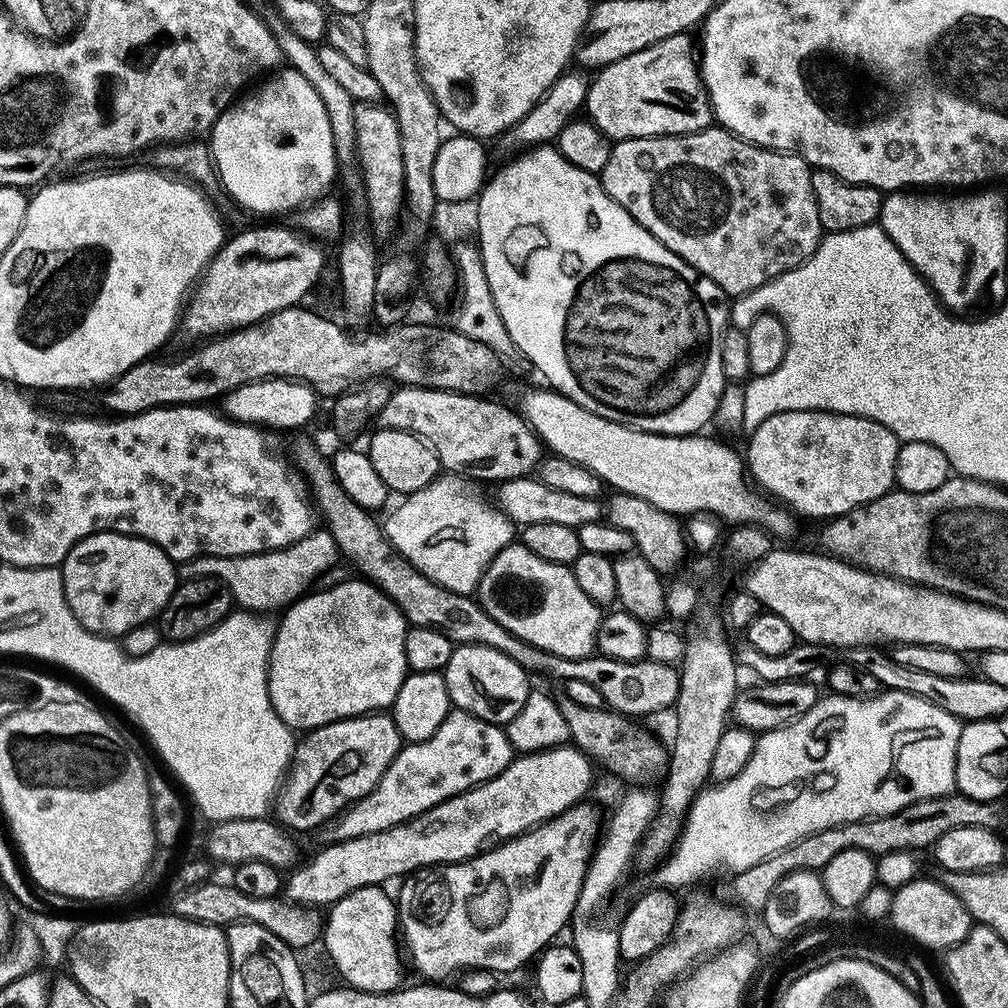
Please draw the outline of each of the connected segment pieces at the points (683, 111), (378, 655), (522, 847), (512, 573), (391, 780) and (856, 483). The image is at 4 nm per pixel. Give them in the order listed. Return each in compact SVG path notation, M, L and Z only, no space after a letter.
M689 33L635 51L601 69L589 83L584 112L611 141L682 136L711 127L714 117L698 71L696 46Z
M364 578L360 580L344 580L322 590L309 591L292 602L284 611L283 618L277 623L275 638L272 641L271 654L268 656L268 693L270 694L271 705L275 712L288 728L293 731L309 732L336 720L345 720L350 716L362 716L368 712L375 712L389 709L396 700L398 690L409 673L409 666L406 662L405 636L408 633L409 625L400 607L393 602L389 596L377 588L375 584Z
M581 802L558 814L554 819L548 820L544 824L539 824L537 828L532 828L529 832L523 832L520 836L514 836L511 840L497 843L480 853L479 856L472 857L471 860L464 860L460 864L446 864L433 867L425 871L419 877L420 881L416 884L416 892L408 896L408 904L400 904L398 908L398 928L402 933L402 944L412 955L412 964L421 972L423 979L428 982L444 982L457 974L463 973L467 969L484 969L497 974L512 972L515 968L520 968L524 963L535 961L545 948L549 947L557 939L556 936L568 924L568 919L572 916L572 907L577 907L580 899L580 891L584 888L588 874L588 866L592 859L592 853L596 850L598 837L602 832L602 816L594 805L589 802Z
M522 543L507 544L486 566L480 579L478 603L494 622L543 652L581 660L597 651L601 605L586 598L569 565L546 562L546 558L538 558Z
M453 707L446 714L442 726L430 734L422 742L408 742L401 747L400 753L390 762L386 774L378 782L370 794L366 794L355 804L349 804L335 820L323 825L318 835L321 841L349 840L350 838L362 838L362 834L378 834L382 830L390 830L390 826L398 826L406 822L412 816L422 814L431 808L439 809L440 803L452 796L462 794L470 790L474 785L494 779L514 758L514 749L507 731L499 724L491 724L474 714L464 712L462 709Z
M784 411L763 420L749 435L744 461L753 483L786 505L795 515L829 520L891 491L895 485L897 452L901 441L881 423L861 416L833 412Z

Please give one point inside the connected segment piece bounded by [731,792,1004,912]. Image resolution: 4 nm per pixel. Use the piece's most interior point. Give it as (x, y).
(919, 825)

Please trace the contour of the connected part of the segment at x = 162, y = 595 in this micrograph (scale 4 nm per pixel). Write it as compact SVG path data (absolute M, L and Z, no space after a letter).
M95 532L78 541L62 561L62 575L64 597L78 622L82 622L84 628L109 638L129 632L136 624L149 623L153 617L163 612L168 599L172 597L172 589L178 583L173 560L157 544L140 540L137 536L124 536L121 532Z

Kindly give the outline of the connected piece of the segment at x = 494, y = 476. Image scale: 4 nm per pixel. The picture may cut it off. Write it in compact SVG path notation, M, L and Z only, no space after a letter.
M401 385L393 391L386 406L380 410L378 422L383 428L402 429L427 441L435 450L441 467L447 473L470 476L476 480L490 480L492 484L531 475L539 467L544 456L540 437L513 407L510 409L486 399L488 398L481 395L463 395L460 392L442 391L439 388Z

